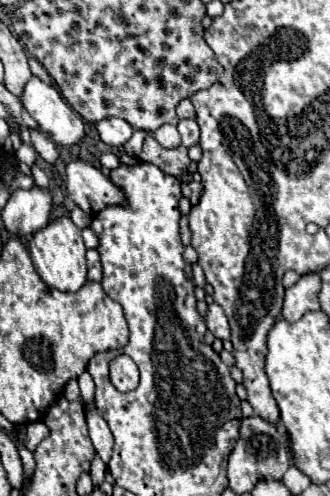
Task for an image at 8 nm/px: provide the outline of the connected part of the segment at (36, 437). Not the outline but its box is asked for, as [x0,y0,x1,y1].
[24,420,48,452]

